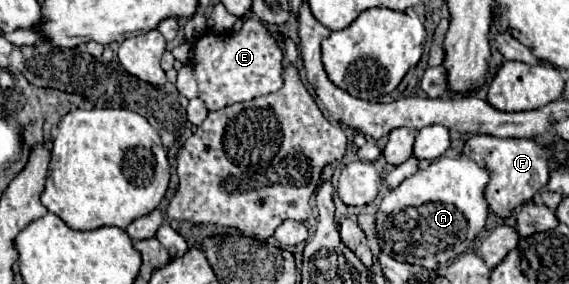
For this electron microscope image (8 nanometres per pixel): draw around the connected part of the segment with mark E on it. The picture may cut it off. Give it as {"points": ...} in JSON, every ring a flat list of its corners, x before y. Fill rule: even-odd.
{"points":[[257,18,243,20,239,32,207,32,195,42,195,56,191,60,199,84,199,98,207,104,207,110,215,112,235,102,273,94,283,84,283,58,281,40]]}

